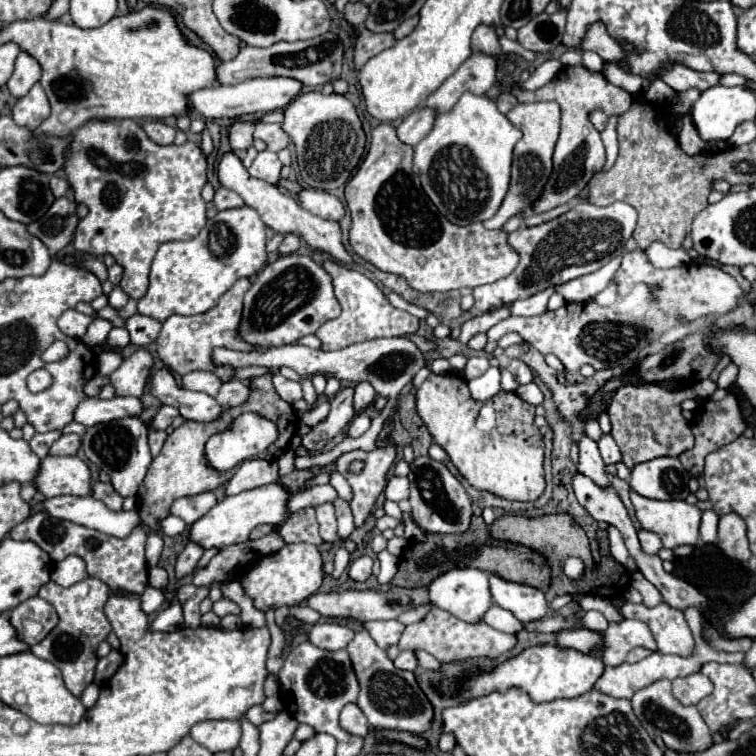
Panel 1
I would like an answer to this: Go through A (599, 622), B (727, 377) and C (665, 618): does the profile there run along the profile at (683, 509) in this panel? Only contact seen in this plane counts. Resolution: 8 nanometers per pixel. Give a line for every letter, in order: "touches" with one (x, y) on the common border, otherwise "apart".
A: apart
B: apart
C: apart

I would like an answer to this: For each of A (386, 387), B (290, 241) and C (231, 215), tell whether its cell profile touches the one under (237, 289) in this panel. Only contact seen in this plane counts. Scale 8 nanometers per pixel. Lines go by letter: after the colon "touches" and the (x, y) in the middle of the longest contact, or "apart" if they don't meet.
A: touches (230, 349)
B: apart
C: touches (211, 307)

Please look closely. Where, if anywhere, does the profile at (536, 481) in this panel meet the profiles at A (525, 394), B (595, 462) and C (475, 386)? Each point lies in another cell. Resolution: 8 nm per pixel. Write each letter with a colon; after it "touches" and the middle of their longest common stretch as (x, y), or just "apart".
A: touches (524, 400)
B: apart
C: touches (477, 399)

